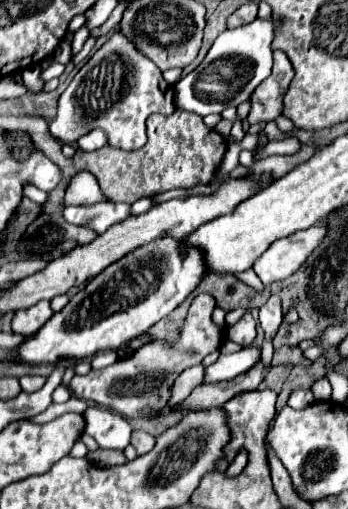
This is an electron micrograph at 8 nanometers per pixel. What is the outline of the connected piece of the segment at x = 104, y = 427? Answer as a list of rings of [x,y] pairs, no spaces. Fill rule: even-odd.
[[[88,407],[84,411],[84,419],[86,419],[84,431],[92,435],[100,447],[124,449],[130,443],[132,427],[122,415],[102,407]]]

